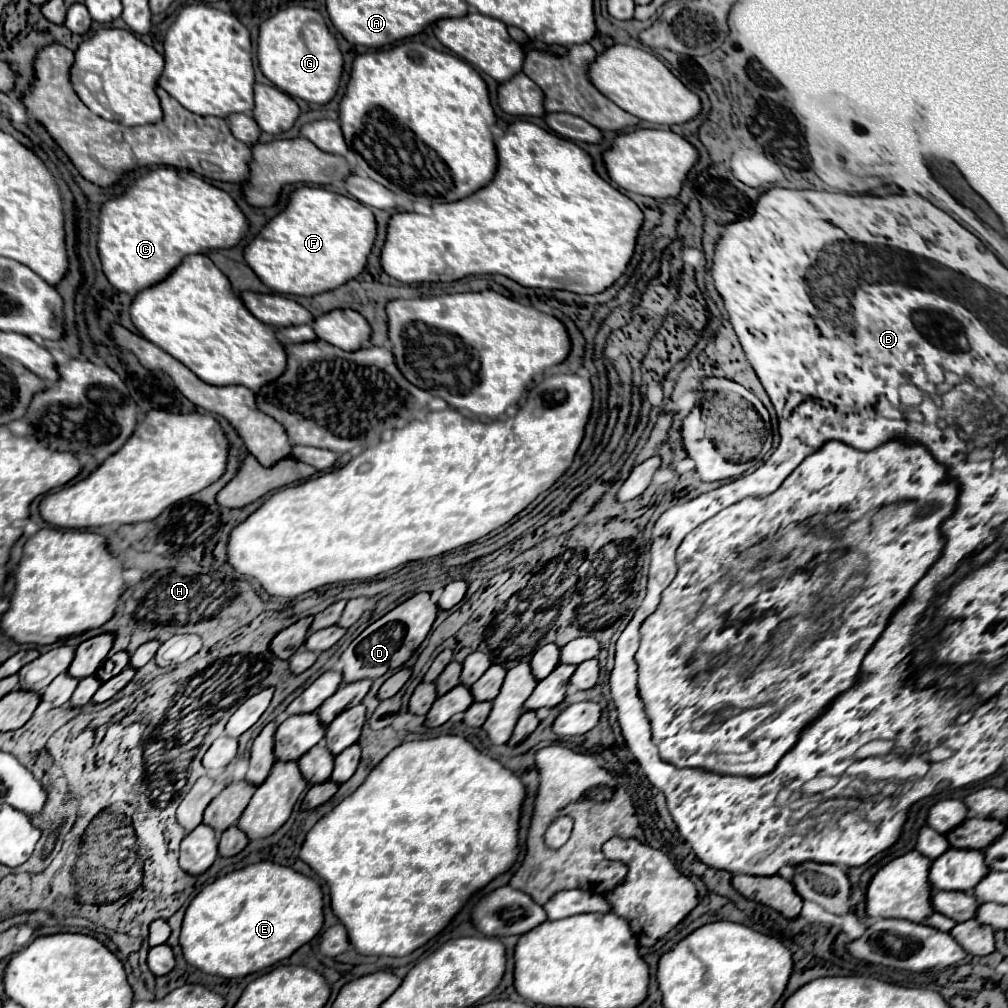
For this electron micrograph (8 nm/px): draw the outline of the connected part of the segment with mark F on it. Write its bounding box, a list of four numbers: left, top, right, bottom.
[244,187,376,297]

